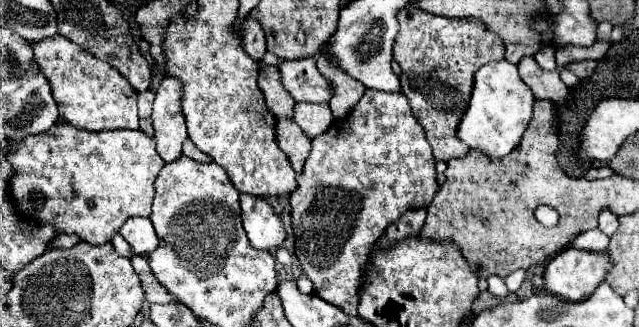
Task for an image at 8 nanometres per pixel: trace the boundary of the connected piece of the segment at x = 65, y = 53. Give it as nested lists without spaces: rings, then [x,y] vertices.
[[[63,35],[31,43],[31,49],[33,61],[37,63],[41,75],[49,81],[63,121],[85,131],[139,129],[137,93],[129,81],[117,73],[117,69],[105,65],[91,53],[85,53],[79,45],[73,45],[73,41],[67,41]]]

